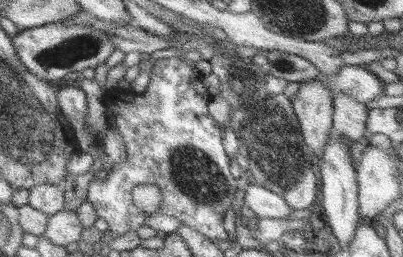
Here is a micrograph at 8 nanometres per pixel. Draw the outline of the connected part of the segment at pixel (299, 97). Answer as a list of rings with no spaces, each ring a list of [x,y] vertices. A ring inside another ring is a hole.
[[[309,80],[301,83],[290,100],[303,141],[320,158],[333,127],[334,107],[330,89],[319,80]]]

